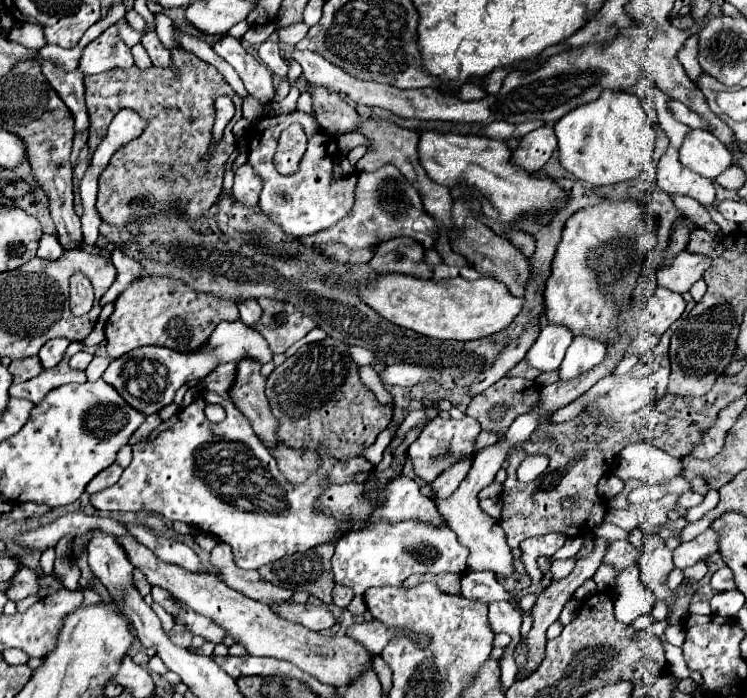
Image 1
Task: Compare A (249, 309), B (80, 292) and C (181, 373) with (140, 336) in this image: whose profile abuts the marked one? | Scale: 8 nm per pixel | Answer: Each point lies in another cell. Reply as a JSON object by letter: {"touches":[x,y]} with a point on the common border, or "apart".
{"A":{"touches":[237,309]},"B":"apart","C":{"touches":[175,349]}}

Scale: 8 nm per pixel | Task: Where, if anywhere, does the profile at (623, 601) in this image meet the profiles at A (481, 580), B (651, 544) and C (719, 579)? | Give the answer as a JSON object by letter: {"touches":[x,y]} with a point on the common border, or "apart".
{"A":"apart","B":{"touches":[646,587]},"C":"apart"}

